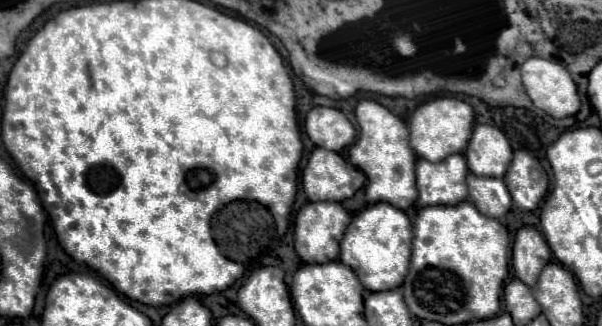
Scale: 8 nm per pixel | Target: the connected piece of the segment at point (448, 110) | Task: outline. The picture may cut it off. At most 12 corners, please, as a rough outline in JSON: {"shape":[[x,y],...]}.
{"shape":[[434,98],[416,108],[410,146],[438,162],[464,152],[472,106]]}

